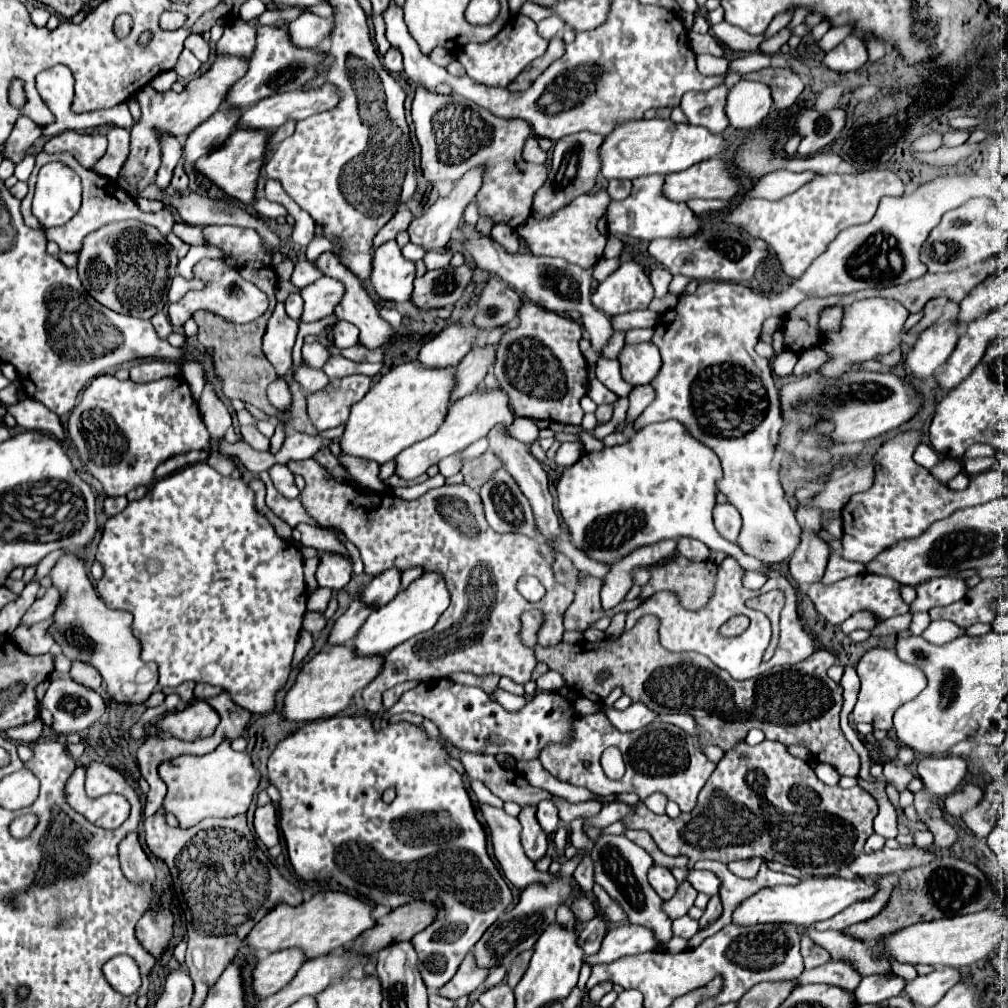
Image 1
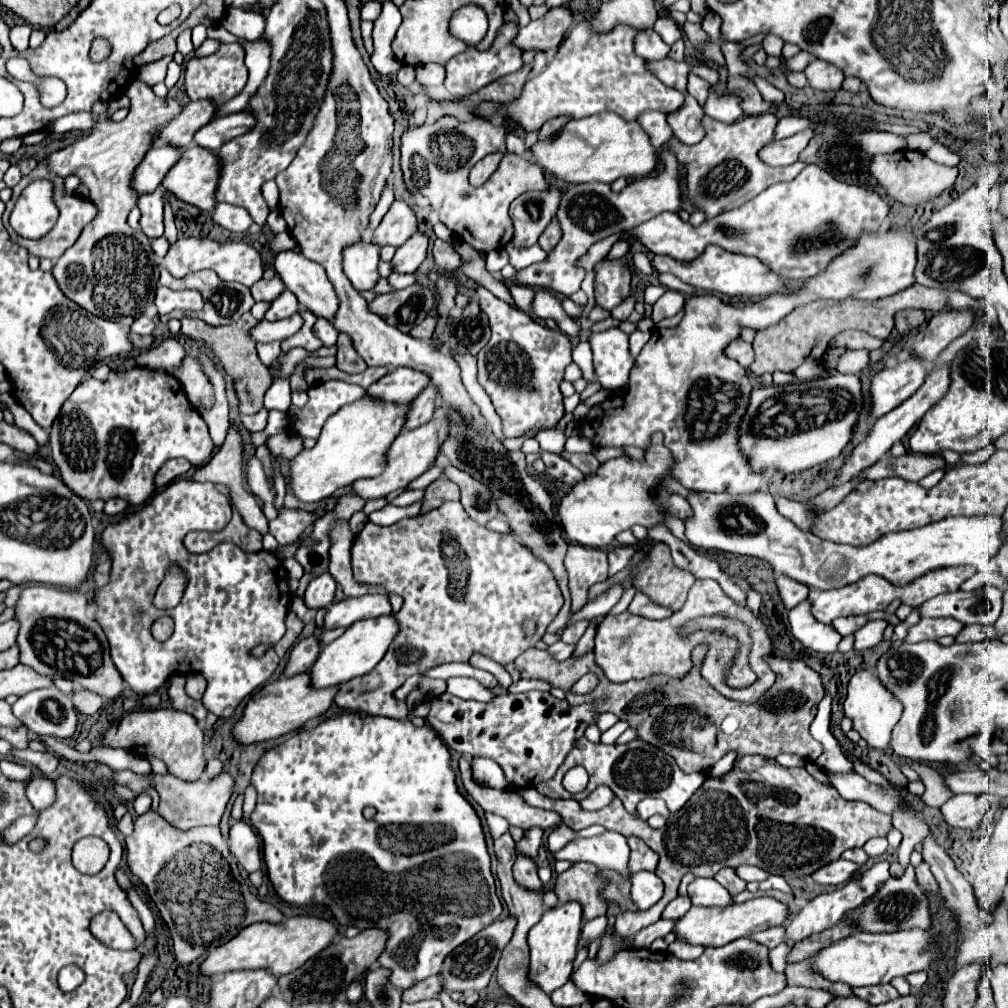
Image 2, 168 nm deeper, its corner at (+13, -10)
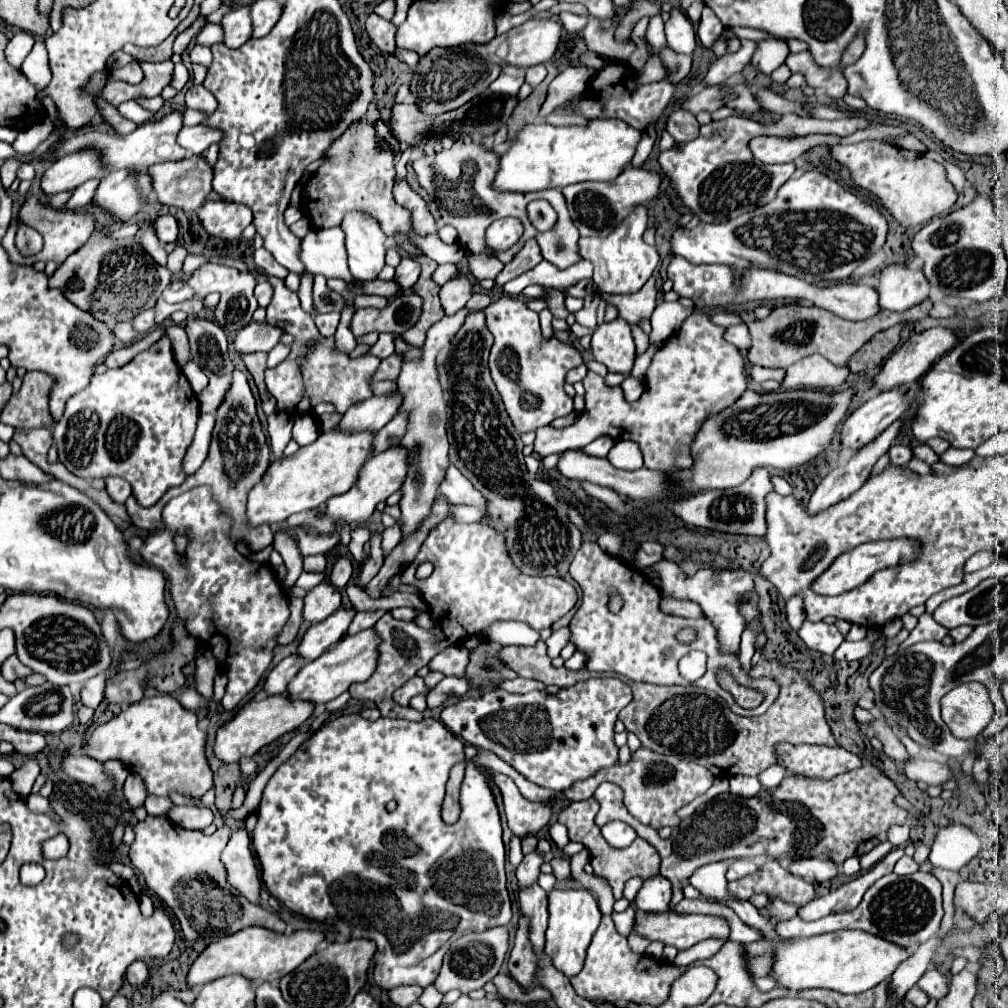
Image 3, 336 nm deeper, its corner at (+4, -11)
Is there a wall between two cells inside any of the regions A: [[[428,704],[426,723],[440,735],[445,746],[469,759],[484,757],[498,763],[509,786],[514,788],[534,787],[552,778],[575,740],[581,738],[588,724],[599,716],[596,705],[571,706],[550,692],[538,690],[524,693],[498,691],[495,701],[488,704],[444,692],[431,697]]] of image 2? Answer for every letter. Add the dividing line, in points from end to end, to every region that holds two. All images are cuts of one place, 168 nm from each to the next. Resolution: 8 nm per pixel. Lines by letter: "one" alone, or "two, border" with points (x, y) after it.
A: one

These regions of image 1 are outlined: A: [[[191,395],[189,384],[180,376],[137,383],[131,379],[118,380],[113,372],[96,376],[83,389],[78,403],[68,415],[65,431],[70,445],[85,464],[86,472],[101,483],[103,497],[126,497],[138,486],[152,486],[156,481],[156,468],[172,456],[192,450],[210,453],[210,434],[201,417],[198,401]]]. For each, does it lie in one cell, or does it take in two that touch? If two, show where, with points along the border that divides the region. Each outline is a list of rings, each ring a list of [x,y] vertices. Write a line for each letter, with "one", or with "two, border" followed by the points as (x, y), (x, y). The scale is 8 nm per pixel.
A: one

